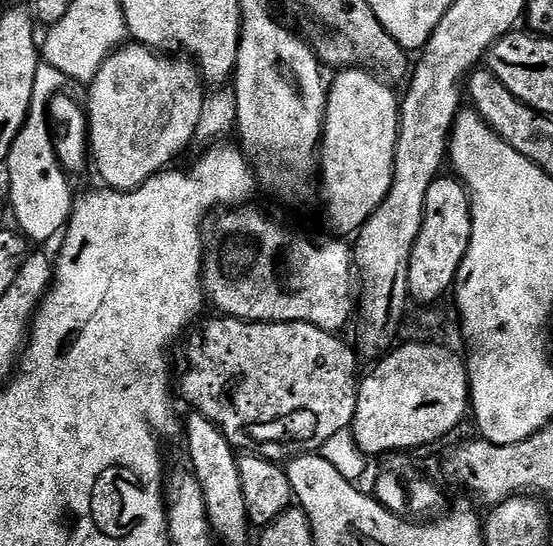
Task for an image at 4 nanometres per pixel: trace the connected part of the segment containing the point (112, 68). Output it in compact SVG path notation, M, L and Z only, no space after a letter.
M126 44L114 51L111 56L106 59L106 62L100 67L97 79L89 83L90 99L84 102L86 111L86 121L88 123L88 150L92 155L92 166L98 169L98 174L103 178L105 185L111 190L136 190L149 180L152 175L160 174L163 170L171 165L170 162L186 145L191 145L194 142L194 133L200 124L200 116L202 109L206 103L207 91L204 89L202 76L198 72L198 67L193 61L183 60L181 57L170 58L174 56L163 56L161 53L155 52L149 46L139 46L137 44Z

